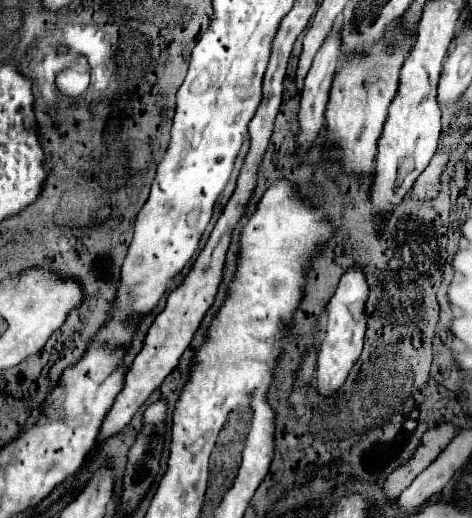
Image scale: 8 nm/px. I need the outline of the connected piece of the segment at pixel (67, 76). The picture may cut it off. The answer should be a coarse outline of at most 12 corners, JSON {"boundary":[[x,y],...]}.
{"boundary":[[87,60],[59,72],[57,88],[79,96],[89,84]]}

